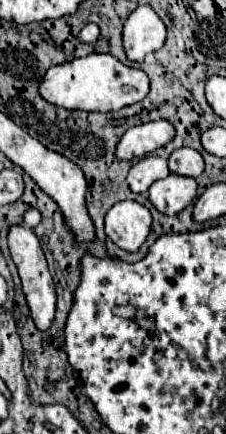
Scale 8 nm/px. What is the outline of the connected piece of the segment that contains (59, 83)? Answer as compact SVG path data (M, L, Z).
M91 53L65 65L51 67L39 85L41 97L57 107L109 113L141 101L149 93L149 77L141 69L119 63L113 55Z

